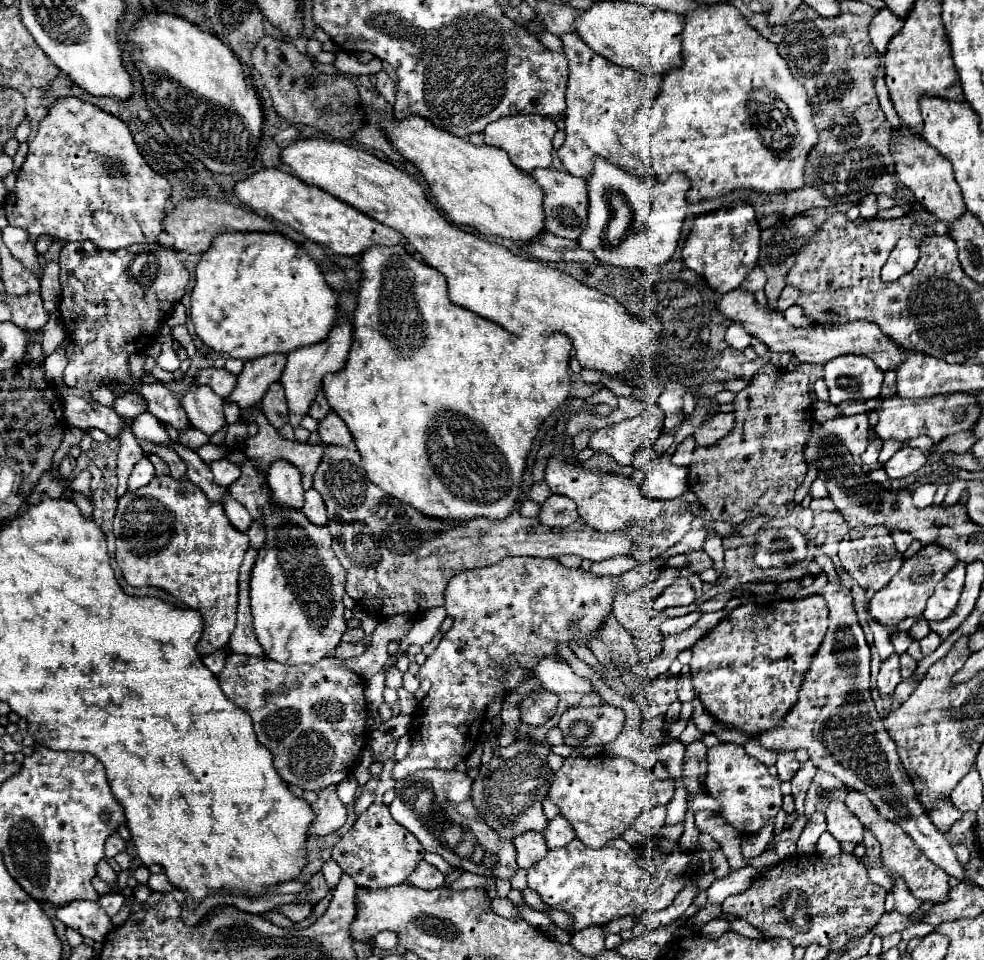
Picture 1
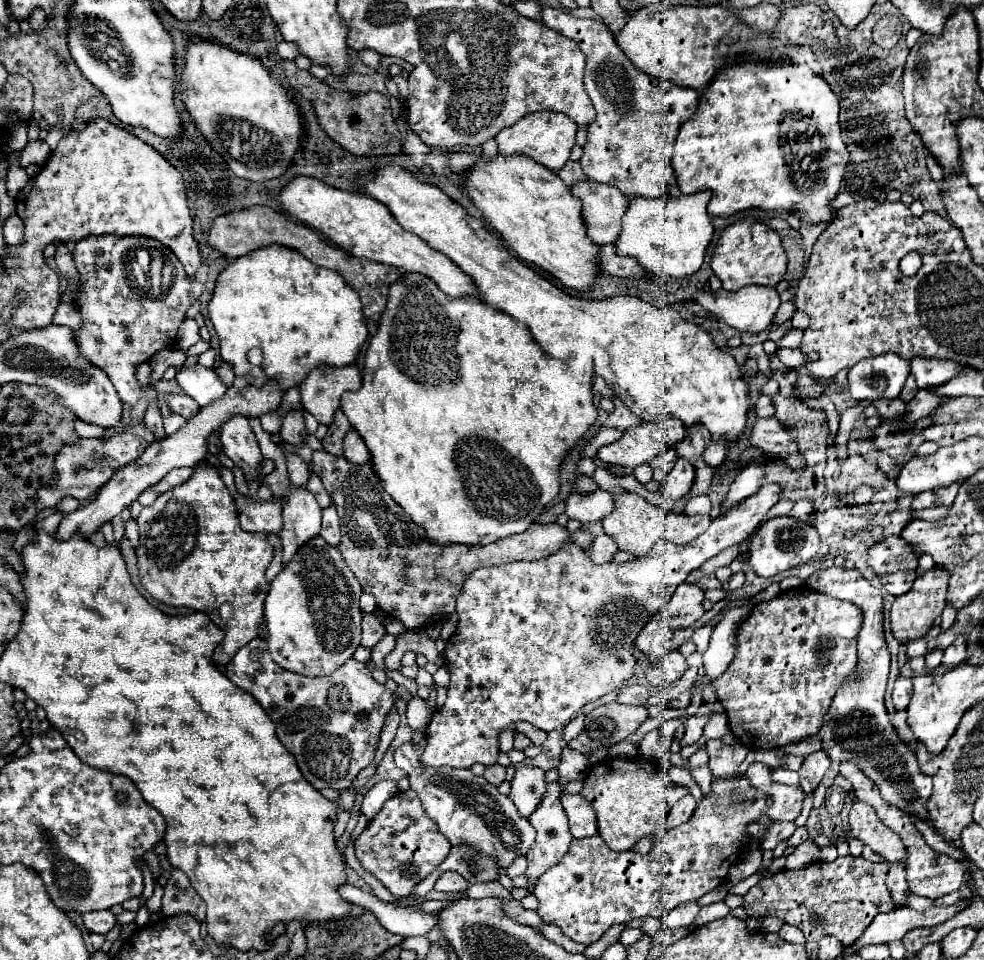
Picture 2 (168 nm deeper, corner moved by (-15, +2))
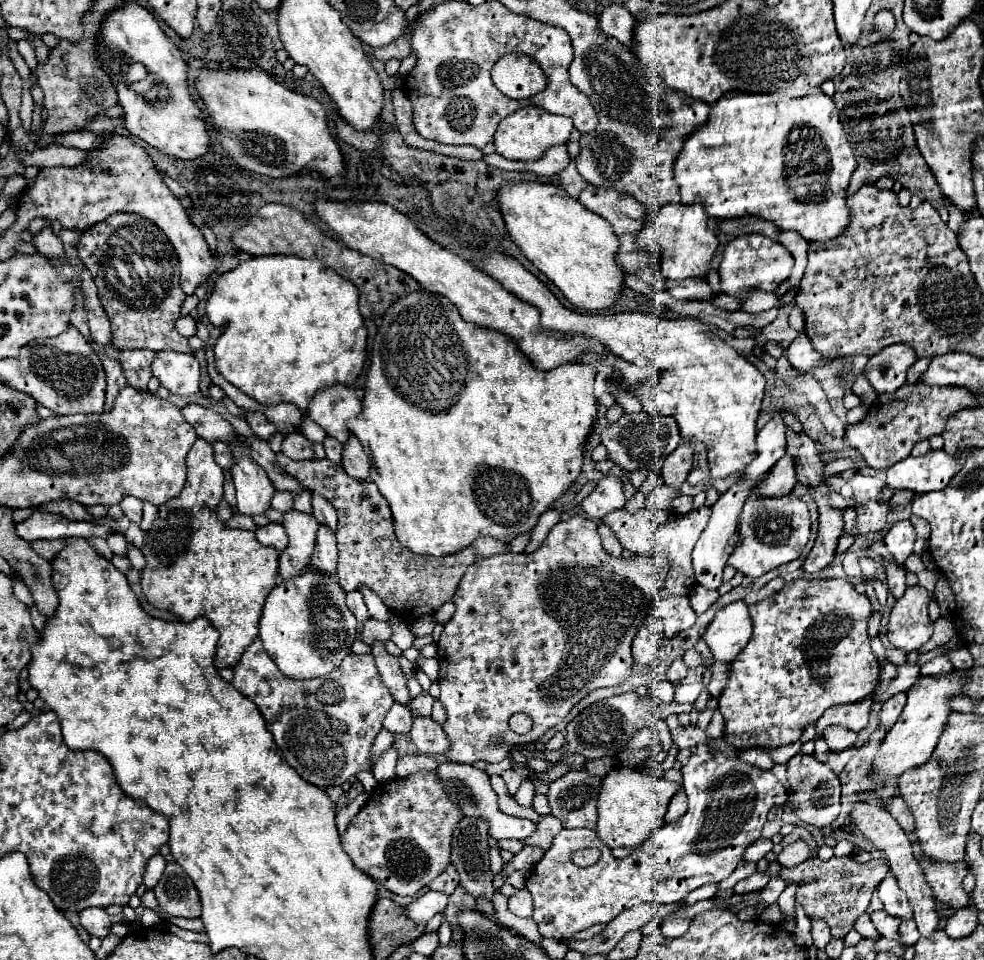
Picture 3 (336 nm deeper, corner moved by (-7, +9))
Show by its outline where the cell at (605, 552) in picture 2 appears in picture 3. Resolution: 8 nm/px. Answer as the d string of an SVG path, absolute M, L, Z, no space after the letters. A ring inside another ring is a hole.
M599 525L599 535L601 535L601 541L603 541L605 551L607 551L611 557L621 557L621 553L623 553L621 543L619 543L619 539L615 537L615 533L613 533L607 525Z

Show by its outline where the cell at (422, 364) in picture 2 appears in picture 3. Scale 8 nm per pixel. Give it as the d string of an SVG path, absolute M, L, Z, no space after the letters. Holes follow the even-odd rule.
M419 291L419 293L409 293L401 297L397 303L393 303L391 309L385 313L383 325L379 327L379 333L371 345L371 365L367 371L363 411L355 421L353 419L349 421L349 429L369 451L371 461L375 461L379 475L371 475L371 479L391 507L399 543L413 553L439 557L439 555L459 553L463 551L463 547L469 547L477 537L483 535L491 535L495 539L507 541L521 533L533 531L541 513L551 509L551 505L571 489L571 485L577 481L581 473L583 445L597 419L597 399L593 395L595 375L597 369L585 363L573 363L573 365L567 363L547 373L537 371L533 363L515 347L511 339L507 339L503 333L475 327L473 323L463 321L457 307L443 295Z

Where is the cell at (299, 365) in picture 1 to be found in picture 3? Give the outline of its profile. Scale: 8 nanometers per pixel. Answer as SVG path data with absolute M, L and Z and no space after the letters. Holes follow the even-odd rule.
M327 387L315 395L309 403L307 415L325 429L327 435L335 437L341 445L349 441L347 421L361 413L361 401L355 387Z

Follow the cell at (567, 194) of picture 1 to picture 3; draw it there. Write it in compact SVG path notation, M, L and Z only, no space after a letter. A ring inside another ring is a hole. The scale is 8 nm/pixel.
M589 185L579 195L579 201L589 211L607 219L613 225L613 231L617 235L637 233L647 221L647 209L639 201L635 201L631 195L619 193L615 189Z

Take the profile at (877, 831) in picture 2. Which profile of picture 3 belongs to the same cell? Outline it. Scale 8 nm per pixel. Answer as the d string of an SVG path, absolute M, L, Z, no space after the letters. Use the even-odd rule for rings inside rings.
M855 803L853 805L853 813L851 813L851 819L853 823L857 825L857 829L869 839L875 843L877 849L881 849L885 855L887 855L887 861L891 865L891 871L899 883L899 887L907 893L909 897L909 903L913 905L915 909L915 923L917 923L917 929L923 937L933 937L933 933L937 931L937 925L939 925L939 913L937 913L937 901L935 901L935 895L933 895L933 889L927 885L925 881L925 875L923 875L923 869L919 867L915 855L913 855L913 845L909 841L909 837L905 835L905 831L899 827L899 823L881 807L877 805L869 805L869 803Z

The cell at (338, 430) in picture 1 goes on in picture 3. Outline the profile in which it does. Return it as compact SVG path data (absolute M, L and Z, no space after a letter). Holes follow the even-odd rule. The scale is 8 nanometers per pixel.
M351 435L349 443L343 447L343 469L349 477L355 477L357 481L371 481L371 461L365 453L363 445Z

